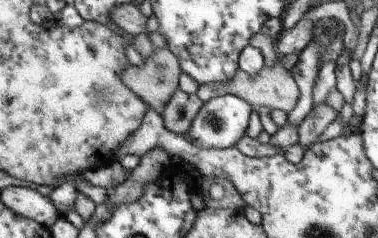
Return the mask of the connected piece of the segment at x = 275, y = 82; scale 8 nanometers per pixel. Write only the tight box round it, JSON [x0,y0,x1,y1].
[195,62,299,114]

